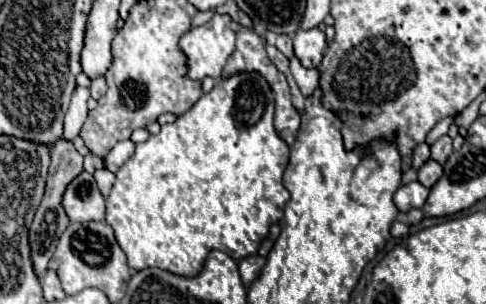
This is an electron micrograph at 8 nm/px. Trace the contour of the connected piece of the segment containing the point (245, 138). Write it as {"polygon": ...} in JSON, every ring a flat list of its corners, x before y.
{"polygon":[[235,73,233,77,219,79,215,83,213,91,205,93,189,111,179,115,173,123,161,125,159,135,151,135,145,143,135,145,133,157,117,171,117,181,115,181,115,185,113,185,113,189,107,197,107,223,113,227,115,237,121,245,121,249,127,255,129,267,133,267,135,271,145,269,145,267,161,267,165,271,171,271,171,273,177,273,177,275,183,275,183,277,191,277,191,275,197,275,203,269,205,257,211,249,219,249,219,251,227,253,229,257,233,257,235,261,241,261,243,257,257,253,259,245,263,243,263,239,269,233,269,227,281,219,283,207,289,201,289,191,281,183,283,171,289,163,289,147,279,137,279,133,273,125,273,115,275,115,273,91,271,91,269,83,265,81,265,77,261,77,261,73]]}

